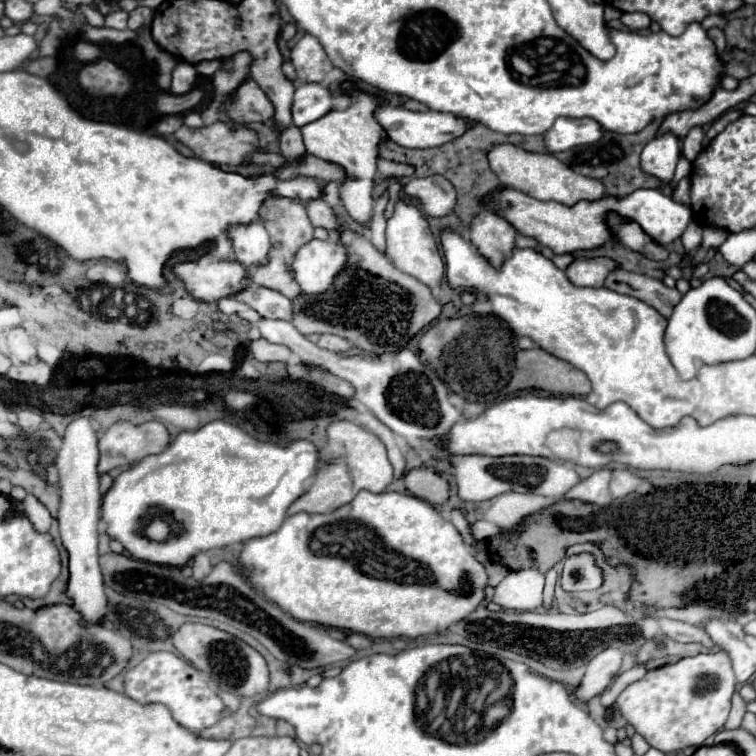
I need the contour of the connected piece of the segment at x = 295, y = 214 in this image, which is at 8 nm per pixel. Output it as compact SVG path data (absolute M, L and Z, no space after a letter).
M271 197L263 203L261 211L261 221L265 227L269 227L269 235L271 235L271 253L269 253L269 263L265 267L257 267L249 271L249 283L253 285L261 285L261 287L269 287L275 289L279 293L283 293L285 297L297 297L301 293L299 283L293 279L293 255L297 255L297 247L303 247L305 243L309 243L309 239L313 239L313 225L309 221L309 215L305 211L305 207L295 201L295 199L281 199L281 197Z

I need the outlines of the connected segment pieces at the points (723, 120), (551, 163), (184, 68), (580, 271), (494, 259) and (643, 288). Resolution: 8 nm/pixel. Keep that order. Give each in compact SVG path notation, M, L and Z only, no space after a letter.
M731 109L731 111L727 111L725 115L721 115L721 117L707 129L707 133L705 133L705 143L703 143L703 145L707 147L707 145L709 145L709 143L711 143L711 141L713 141L713 139L715 139L715 137L717 137L729 123L731 123L731 121L739 119L741 115L743 115L741 109Z
M501 143L489 149L487 159L489 159L491 171L497 175L503 187L519 189L533 199L541 199L541 201L551 199L565 205L573 205L581 199L599 199L605 195L601 181L575 173L571 167L567 167L565 163L561 163L557 157L549 153L529 153L517 145Z
M177 63L173 71L173 83L171 83L171 93L183 95L195 87L197 81L197 71L189 63Z
M577 257L569 267L567 267L567 277L573 285L577 287L603 287L603 281L607 273L615 267L611 259L587 259L587 257Z
M485 211L475 217L469 229L469 239L475 243L477 251L493 263L493 267L501 267L501 263L513 255L515 237L515 227L493 211Z
M625 269L609 273L607 289L641 299L647 305L655 307L663 317L669 317L673 307L681 301L681 293L677 289L669 289L667 285L663 285L663 281L639 273L629 273Z

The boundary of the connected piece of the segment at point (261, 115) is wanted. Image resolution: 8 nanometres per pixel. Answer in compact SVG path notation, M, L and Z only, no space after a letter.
M249 77L235 93L235 97L227 99L227 113L235 121L251 123L253 119L273 119L273 103L261 91L261 87Z

